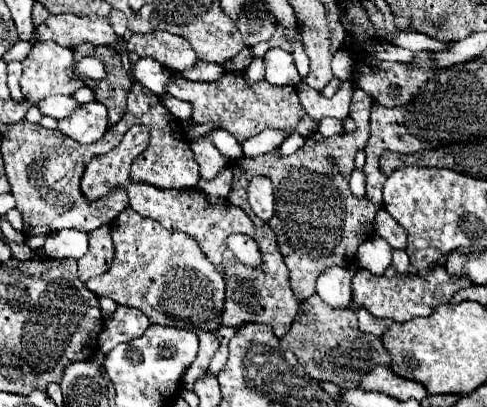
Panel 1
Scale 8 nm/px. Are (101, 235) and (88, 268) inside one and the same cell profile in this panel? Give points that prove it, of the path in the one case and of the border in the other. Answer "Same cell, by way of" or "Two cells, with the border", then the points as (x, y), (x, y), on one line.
Same cell, by way of (98, 252), (98, 263)

